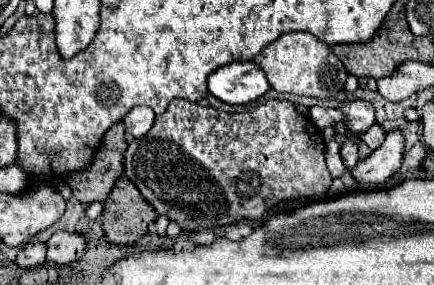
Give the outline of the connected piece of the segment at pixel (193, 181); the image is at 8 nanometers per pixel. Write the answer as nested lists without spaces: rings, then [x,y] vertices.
[[[173,99],[165,113],[155,117],[153,129],[129,143],[125,155],[125,175],[159,215],[177,221],[187,233],[227,225],[239,219],[259,219],[277,203],[297,197],[323,197],[333,177],[323,159],[323,137],[315,123],[293,107],[291,101],[271,99],[245,113],[225,113],[185,99]]]

